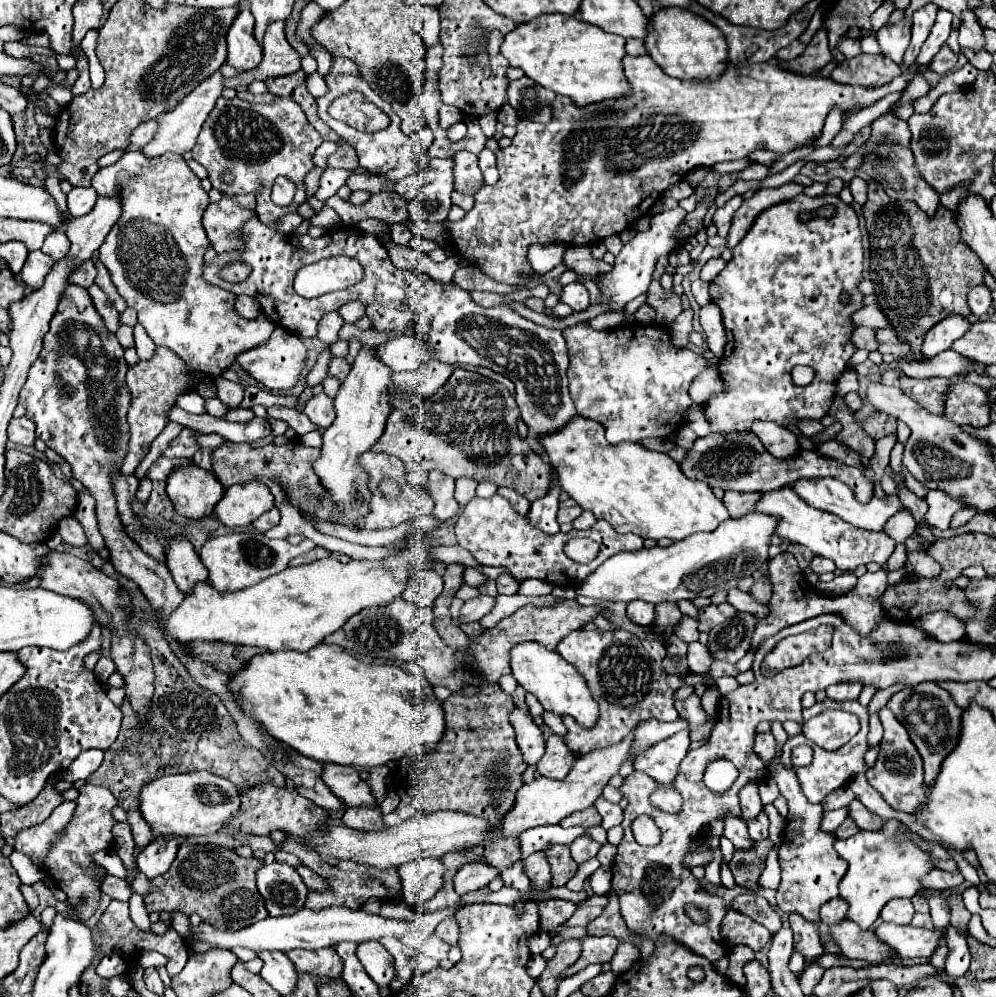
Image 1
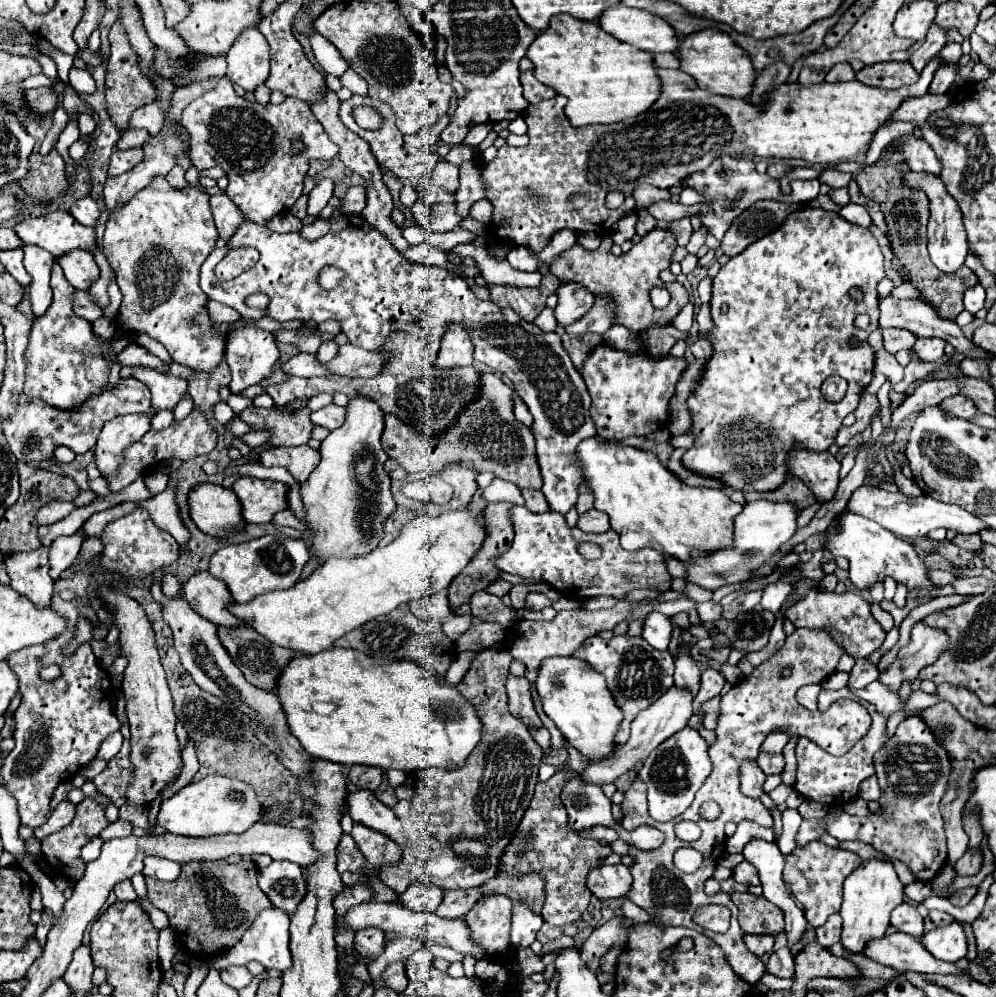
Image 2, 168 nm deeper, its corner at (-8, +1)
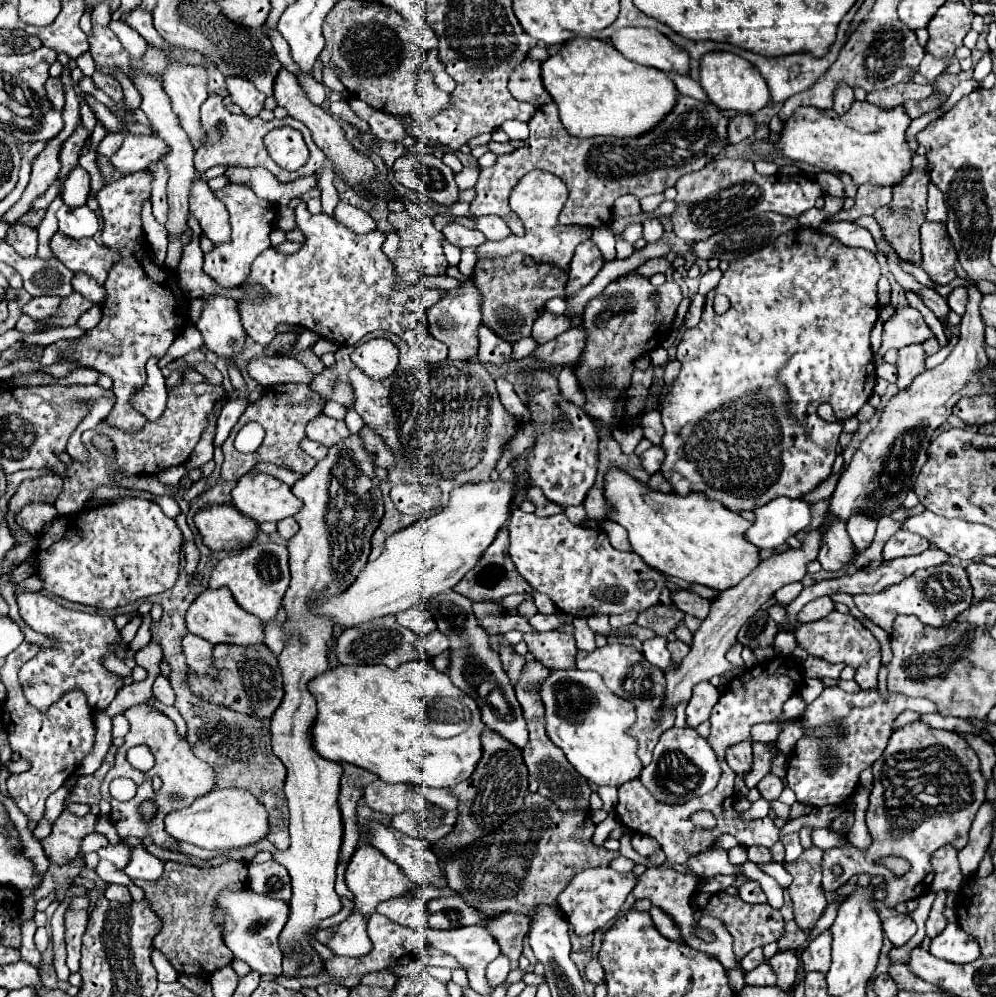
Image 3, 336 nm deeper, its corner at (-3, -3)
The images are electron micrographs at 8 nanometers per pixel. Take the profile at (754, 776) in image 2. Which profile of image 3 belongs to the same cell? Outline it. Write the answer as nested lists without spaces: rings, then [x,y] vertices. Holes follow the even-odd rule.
[[[739,743],[729,747],[727,751],[727,765],[735,771],[737,777],[745,779],[753,765],[753,753],[751,753],[751,743]]]

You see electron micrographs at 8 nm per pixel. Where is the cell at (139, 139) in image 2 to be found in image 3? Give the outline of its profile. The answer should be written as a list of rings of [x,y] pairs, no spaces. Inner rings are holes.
[[[107,133],[105,139],[99,143],[97,153],[99,153],[99,155],[105,155],[105,157],[111,157],[111,155],[121,147],[123,139],[125,139],[123,133]]]

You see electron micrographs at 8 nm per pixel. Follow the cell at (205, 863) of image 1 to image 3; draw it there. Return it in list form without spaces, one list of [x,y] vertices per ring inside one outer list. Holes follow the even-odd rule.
[[[165,861],[165,871],[159,881],[135,879],[145,891],[151,909],[161,917],[161,931],[155,935],[153,945],[167,955],[177,973],[197,975],[213,973],[219,967],[231,963],[231,949],[223,943],[223,929],[213,921],[219,891],[241,891],[247,887],[247,865],[239,861],[227,861],[219,867],[199,869],[193,865],[181,865],[177,861]]]

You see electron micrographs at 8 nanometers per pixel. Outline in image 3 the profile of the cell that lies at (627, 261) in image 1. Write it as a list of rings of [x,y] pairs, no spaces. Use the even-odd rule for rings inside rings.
[[[583,325],[571,327],[563,335],[559,335],[553,341],[547,341],[539,345],[533,353],[535,359],[543,361],[545,365],[569,365],[577,363],[579,355],[583,353],[583,343],[587,341]]]

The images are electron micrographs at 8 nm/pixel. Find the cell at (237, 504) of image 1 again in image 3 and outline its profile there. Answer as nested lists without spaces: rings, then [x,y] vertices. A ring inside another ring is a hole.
[[[263,473],[243,475],[231,491],[231,497],[233,505],[257,525],[265,521],[277,523],[301,509],[301,501],[287,483]]]

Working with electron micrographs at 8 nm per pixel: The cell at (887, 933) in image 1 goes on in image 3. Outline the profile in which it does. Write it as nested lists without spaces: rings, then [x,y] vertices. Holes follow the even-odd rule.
[[[949,923],[943,933],[931,939],[929,953],[951,963],[971,963],[979,957],[979,945],[957,923]]]

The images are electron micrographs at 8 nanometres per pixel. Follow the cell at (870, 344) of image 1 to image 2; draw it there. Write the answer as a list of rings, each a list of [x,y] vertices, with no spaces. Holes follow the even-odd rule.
[[[884,329],[884,349],[896,353],[900,349],[912,349],[916,343],[916,335],[908,329]]]

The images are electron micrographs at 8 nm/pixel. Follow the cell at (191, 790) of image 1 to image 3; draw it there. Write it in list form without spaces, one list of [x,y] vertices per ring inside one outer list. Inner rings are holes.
[[[211,789],[207,795],[195,799],[189,807],[171,811],[165,817],[165,831],[173,839],[193,843],[201,849],[233,849],[261,841],[267,831],[267,811],[259,799],[247,789]]]

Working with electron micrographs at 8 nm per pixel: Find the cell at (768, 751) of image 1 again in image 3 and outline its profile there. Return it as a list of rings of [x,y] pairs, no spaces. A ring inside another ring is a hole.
[[[767,773],[767,775],[757,783],[757,789],[761,791],[763,799],[771,801],[771,799],[777,799],[777,797],[781,795],[781,791],[783,791],[783,783],[781,783],[781,779],[779,779],[777,775]]]

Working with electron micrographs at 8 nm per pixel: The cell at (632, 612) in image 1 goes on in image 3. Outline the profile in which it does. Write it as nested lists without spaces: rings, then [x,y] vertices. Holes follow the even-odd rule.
[[[655,635],[647,641],[643,641],[643,655],[647,657],[647,661],[651,661],[653,665],[657,665],[663,671],[667,671],[671,667],[671,655],[665,647],[665,637]]]

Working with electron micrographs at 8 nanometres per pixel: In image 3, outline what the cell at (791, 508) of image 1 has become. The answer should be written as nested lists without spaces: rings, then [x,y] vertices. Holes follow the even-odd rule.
[[[939,565],[931,569],[919,569],[913,575],[905,577],[901,583],[883,589],[881,593],[855,595],[853,601],[867,619],[883,627],[887,633],[891,633],[891,625],[899,615],[915,615],[925,625],[931,625],[931,627],[941,627],[941,625],[951,623],[961,611],[965,611],[973,603],[973,591],[971,591],[971,585],[963,567]],[[929,577],[931,577],[931,595],[927,595]]]

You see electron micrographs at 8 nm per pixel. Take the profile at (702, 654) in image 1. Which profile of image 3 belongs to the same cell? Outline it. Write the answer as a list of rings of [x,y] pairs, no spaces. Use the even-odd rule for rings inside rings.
[[[709,681],[699,683],[693,689],[693,697],[687,705],[687,723],[691,729],[695,729],[699,723],[709,719],[709,713],[713,709],[713,705],[719,701],[719,693],[717,687],[713,687]]]

